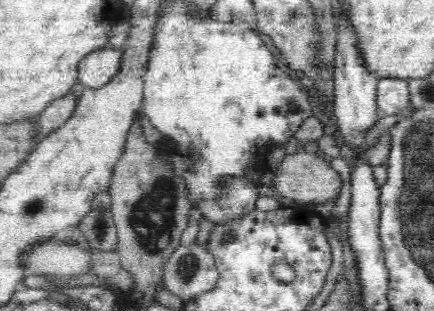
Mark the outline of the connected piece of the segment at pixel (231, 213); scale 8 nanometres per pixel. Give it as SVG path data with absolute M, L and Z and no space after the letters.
M234 178L227 183L229 194L216 202L202 202L199 210L214 225L234 225L239 219L256 210L258 190L250 179Z

